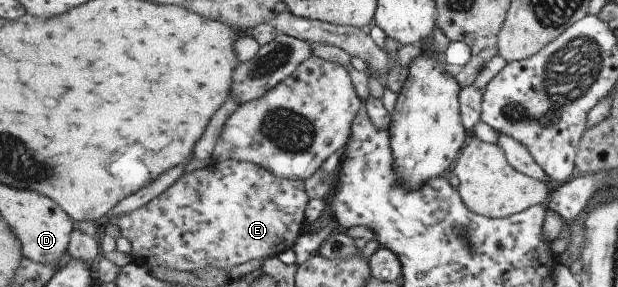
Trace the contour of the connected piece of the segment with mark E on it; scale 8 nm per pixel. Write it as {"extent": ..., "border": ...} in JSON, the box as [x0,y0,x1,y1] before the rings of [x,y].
{"extent":[109,161,310,271],"border":[[[214,161],[213,164],[184,173],[154,201],[128,215],[112,217],[109,223],[116,225],[121,235],[132,242],[133,261],[142,266],[158,265],[176,271],[216,267],[230,271],[248,261],[268,259],[292,249],[306,225],[310,224],[306,222],[308,203],[310,197],[306,193],[305,181],[278,177],[252,162]]]}

